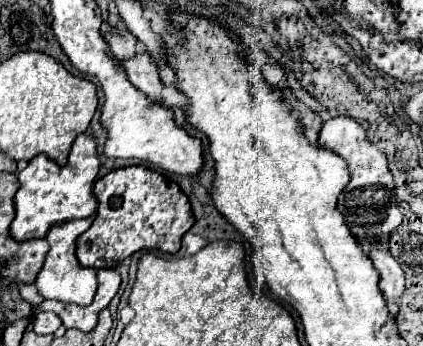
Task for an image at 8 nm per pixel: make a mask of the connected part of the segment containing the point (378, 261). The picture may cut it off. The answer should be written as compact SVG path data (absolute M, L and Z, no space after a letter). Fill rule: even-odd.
M377 245L377 249L371 251L371 261L375 265L375 269L379 271L381 279L379 279L379 287L385 295L387 301L397 301L403 295L405 289L405 275L403 269L399 267L399 263L391 257L389 247L385 245Z

